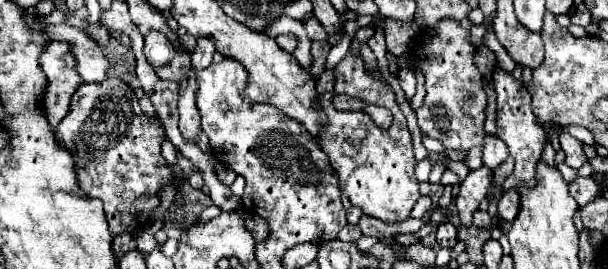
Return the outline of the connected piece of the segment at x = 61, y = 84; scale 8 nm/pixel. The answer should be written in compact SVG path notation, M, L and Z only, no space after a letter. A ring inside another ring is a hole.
M49 41L39 57L39 67L47 79L41 103L45 105L47 123L53 129L67 115L73 93L83 85L81 75L75 71L75 57L71 55L71 49L73 43L69 41Z

